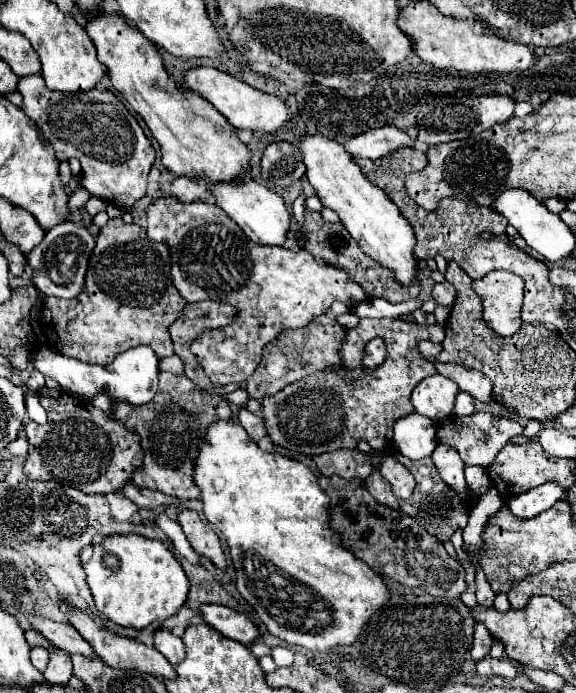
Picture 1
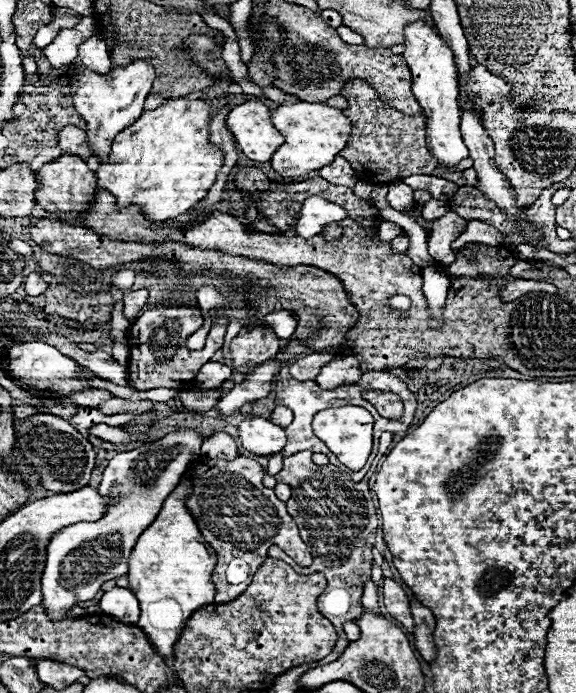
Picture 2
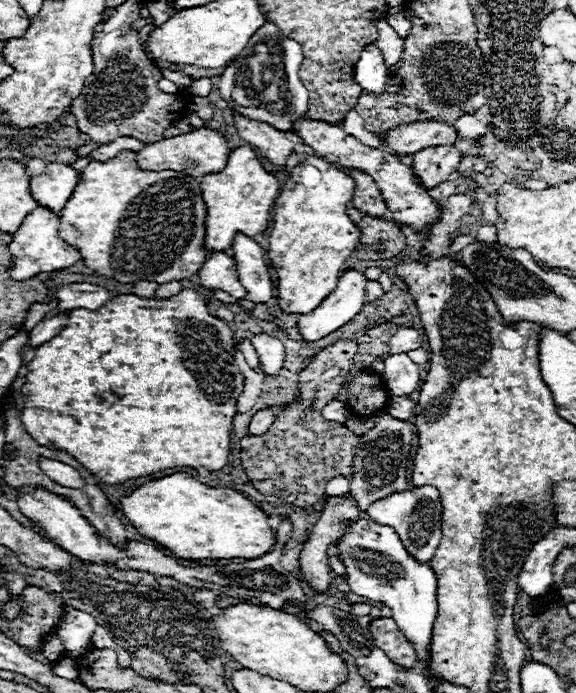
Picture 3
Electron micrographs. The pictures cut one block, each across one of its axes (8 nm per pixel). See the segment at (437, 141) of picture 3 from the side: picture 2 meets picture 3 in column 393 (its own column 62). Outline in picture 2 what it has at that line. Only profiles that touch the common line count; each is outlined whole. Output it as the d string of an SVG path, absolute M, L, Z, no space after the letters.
M64 126L58 132L58 144L66 154L78 154L80 158L90 158L92 156L86 132L76 128L76 126Z

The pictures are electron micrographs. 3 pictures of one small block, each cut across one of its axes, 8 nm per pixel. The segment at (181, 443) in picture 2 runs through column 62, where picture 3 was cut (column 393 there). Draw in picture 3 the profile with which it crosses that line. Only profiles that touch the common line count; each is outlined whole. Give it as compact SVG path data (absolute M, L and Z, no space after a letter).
M358 520L350 524L348 532L338 542L338 552L346 566L350 590L358 596L382 602L392 610L392 618L396 620L408 642L412 642L412 648L418 654L418 666L422 674L428 676L432 628L438 614L438 600L436 600L438 580L432 566L420 564L416 558L412 558L408 550L404 550L392 526L368 520Z

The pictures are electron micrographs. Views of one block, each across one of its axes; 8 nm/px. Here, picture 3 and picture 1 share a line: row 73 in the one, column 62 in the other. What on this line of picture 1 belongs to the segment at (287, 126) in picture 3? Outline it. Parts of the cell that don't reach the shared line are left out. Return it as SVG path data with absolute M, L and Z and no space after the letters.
M74 222L58 224L56 228L48 230L44 240L26 256L28 264L34 268L32 280L38 292L44 298L76 298L82 292L84 274L88 268L88 258L94 248L94 236L86 230L86 226L78 226Z

